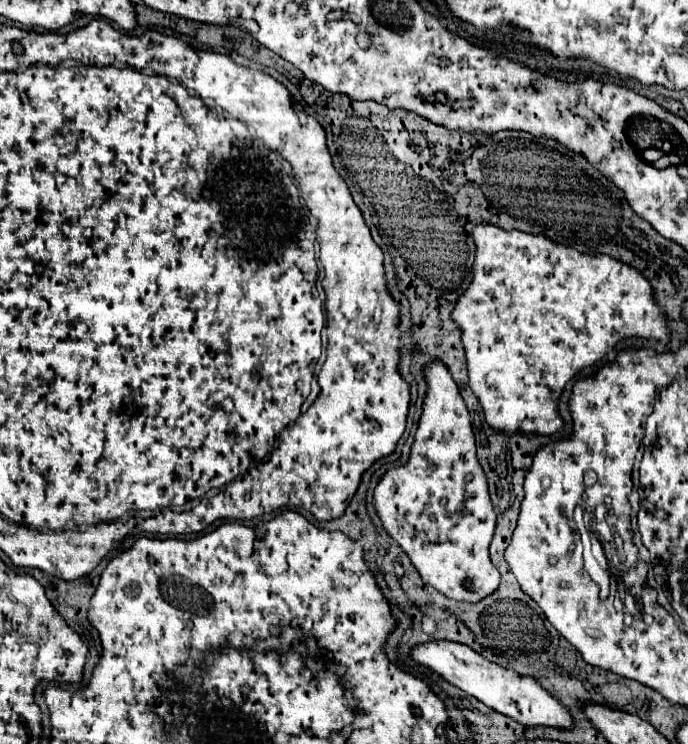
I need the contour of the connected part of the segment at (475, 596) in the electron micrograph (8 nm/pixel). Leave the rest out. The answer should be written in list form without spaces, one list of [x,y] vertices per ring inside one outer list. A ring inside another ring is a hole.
[[[432,360],[424,374],[426,398],[410,458],[404,466],[392,468],[380,478],[374,490],[374,508],[384,530],[408,554],[426,584],[452,600],[478,602],[500,584],[500,572],[488,556],[496,512],[488,496],[484,470],[476,458],[470,414],[456,382],[438,360]]]

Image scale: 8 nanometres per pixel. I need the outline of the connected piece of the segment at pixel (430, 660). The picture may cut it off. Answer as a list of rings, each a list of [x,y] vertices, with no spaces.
[[[430,640],[424,644],[416,644],[410,656],[418,664],[438,672],[444,680],[458,686],[466,694],[478,698],[486,706],[514,718],[524,726],[538,726],[538,724],[556,726],[556,728],[572,726],[572,716],[568,714],[568,710],[556,698],[552,698],[544,688],[540,688],[536,680],[488,662],[484,656],[472,652],[472,648],[468,648],[466,644],[456,644],[452,640]]]

